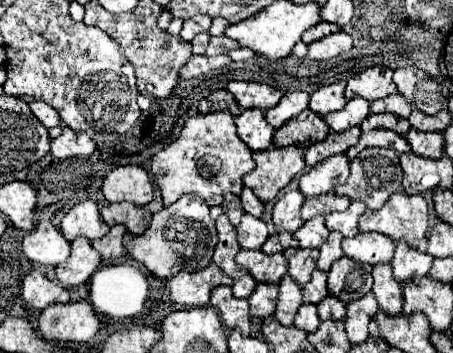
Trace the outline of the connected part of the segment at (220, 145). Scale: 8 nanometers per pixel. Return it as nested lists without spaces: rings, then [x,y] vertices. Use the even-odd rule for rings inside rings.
[[[230,111],[190,117],[186,121],[180,137],[172,145],[168,145],[164,151],[156,153],[154,159],[152,159],[152,175],[154,175],[154,181],[156,181],[158,189],[160,189],[160,193],[162,193],[162,199],[164,199],[166,207],[176,203],[186,193],[200,195],[210,207],[220,205],[222,199],[224,199],[224,193],[240,195],[240,191],[244,187],[242,177],[246,173],[250,173],[252,169],[254,169],[252,153],[240,141],[240,137],[236,133],[236,123],[234,123],[234,117],[230,115]],[[204,155],[218,157],[220,163],[222,163],[220,173],[216,177],[212,177],[212,179],[204,179],[204,177],[198,175],[196,163]]]

